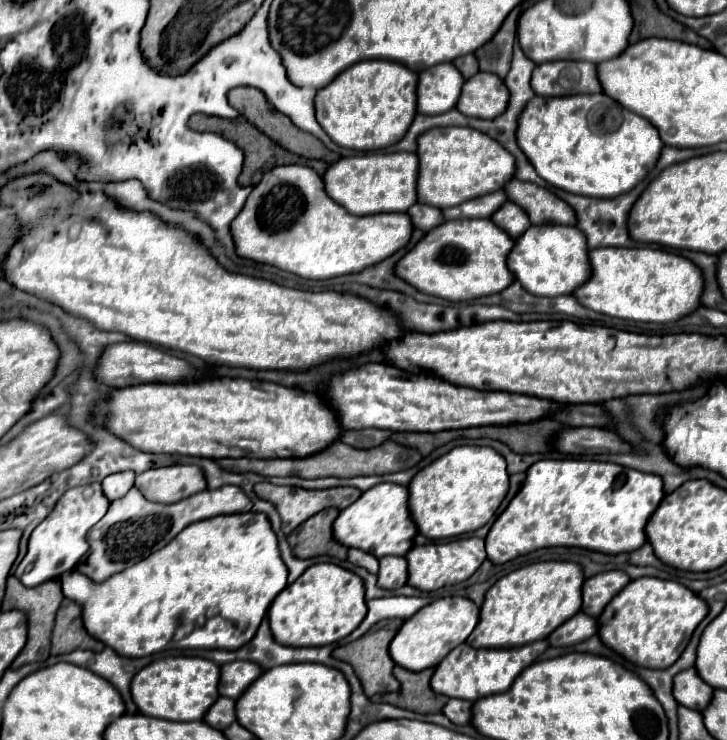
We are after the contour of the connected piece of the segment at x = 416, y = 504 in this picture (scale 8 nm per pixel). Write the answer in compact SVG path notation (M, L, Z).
M458 446L422 468L408 484L408 510L422 536L454 538L484 526L508 492L504 458L488 446Z

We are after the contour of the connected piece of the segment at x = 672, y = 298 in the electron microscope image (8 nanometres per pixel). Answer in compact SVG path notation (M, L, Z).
M596 248L590 250L590 264L592 278L584 286L580 286L574 296L582 306L594 312L634 322L668 324L682 320L684 316L700 308L700 290L704 288L704 282L700 282L700 270L696 270L696 264L688 262L688 258L684 256L654 248Z

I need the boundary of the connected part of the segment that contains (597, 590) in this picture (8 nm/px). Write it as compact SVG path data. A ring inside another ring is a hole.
M610 570L610 572L600 572L584 582L582 588L582 612L600 616L606 604L630 582L630 576L622 570Z

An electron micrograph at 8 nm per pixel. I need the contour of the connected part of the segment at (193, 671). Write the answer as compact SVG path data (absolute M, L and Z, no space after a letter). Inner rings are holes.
M166 656L154 660L142 668L132 680L132 698L138 704L138 710L146 716L164 718L164 720L204 720L210 706L218 700L218 680L220 666L212 660L198 656Z

